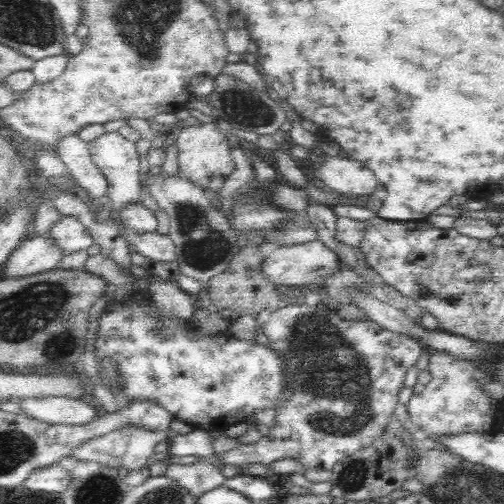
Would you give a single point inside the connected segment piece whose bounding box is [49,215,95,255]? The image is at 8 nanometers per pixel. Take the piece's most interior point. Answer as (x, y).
(70, 235)

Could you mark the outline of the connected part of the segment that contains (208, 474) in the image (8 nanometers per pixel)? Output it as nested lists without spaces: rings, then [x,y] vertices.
[[[208,460],[191,464],[166,464],[164,477],[174,481],[176,485],[195,497],[222,486],[226,480],[220,469]]]

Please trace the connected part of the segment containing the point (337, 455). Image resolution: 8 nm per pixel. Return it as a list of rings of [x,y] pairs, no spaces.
[[[308,296],[302,302],[284,302],[279,304],[279,308],[273,308],[264,316],[261,324],[261,331],[266,336],[267,346],[282,358],[284,364],[284,376],[286,376],[286,388],[282,396],[278,396],[278,404],[274,406],[274,424],[269,427],[267,435],[261,435],[258,442],[246,445],[229,445],[228,448],[221,454],[221,460],[228,464],[270,464],[282,459],[292,459],[300,462],[300,472],[304,473],[312,469],[331,470],[340,461],[352,456],[355,452],[370,446],[373,442],[381,441],[382,438],[388,435],[387,426],[389,418],[394,415],[396,405],[398,404],[398,394],[402,390],[404,379],[408,369],[416,365],[420,356],[424,353],[425,348],[415,338],[408,334],[400,334],[383,329],[375,322],[366,320],[346,320],[338,315],[338,311],[332,310],[327,305],[319,303],[318,296]]]

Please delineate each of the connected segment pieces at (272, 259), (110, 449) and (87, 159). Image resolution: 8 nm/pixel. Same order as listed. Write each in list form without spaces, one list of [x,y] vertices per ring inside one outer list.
[[[310,240],[302,244],[286,245],[276,248],[264,259],[262,272],[264,276],[276,284],[282,286],[300,286],[322,282],[324,279],[336,274],[342,264],[339,262],[339,255],[330,250],[322,241]]]
[[[128,424],[126,426],[120,426],[120,428],[112,430],[112,432],[100,438],[85,442],[84,445],[79,446],[79,449],[76,449],[68,457],[76,458],[79,461],[92,460],[115,469],[118,466],[124,466],[130,473],[132,471],[143,471],[149,465],[150,458],[154,457],[156,445],[160,444],[160,442],[168,442],[178,435],[182,434],[171,429],[158,428],[148,430],[135,424]]]
[[[78,134],[64,136],[57,143],[56,152],[79,186],[90,196],[97,199],[107,194],[106,177],[94,164],[89,144]]]

